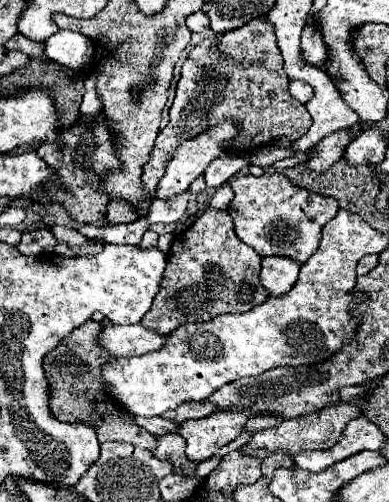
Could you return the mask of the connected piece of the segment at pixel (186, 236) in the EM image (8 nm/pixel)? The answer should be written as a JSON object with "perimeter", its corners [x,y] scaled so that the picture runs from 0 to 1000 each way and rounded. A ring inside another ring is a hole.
{"perimeter":[[[532,414],[491,454],[450,470],[429,502],[414,578],[393,594],[393,610],[362,637],[362,649],[383,649],[409,665],[434,665],[476,641],[522,641],[584,622],[635,622],[692,590],[666,562],[666,538],[671,510],[609,474],[589,422]]]}

